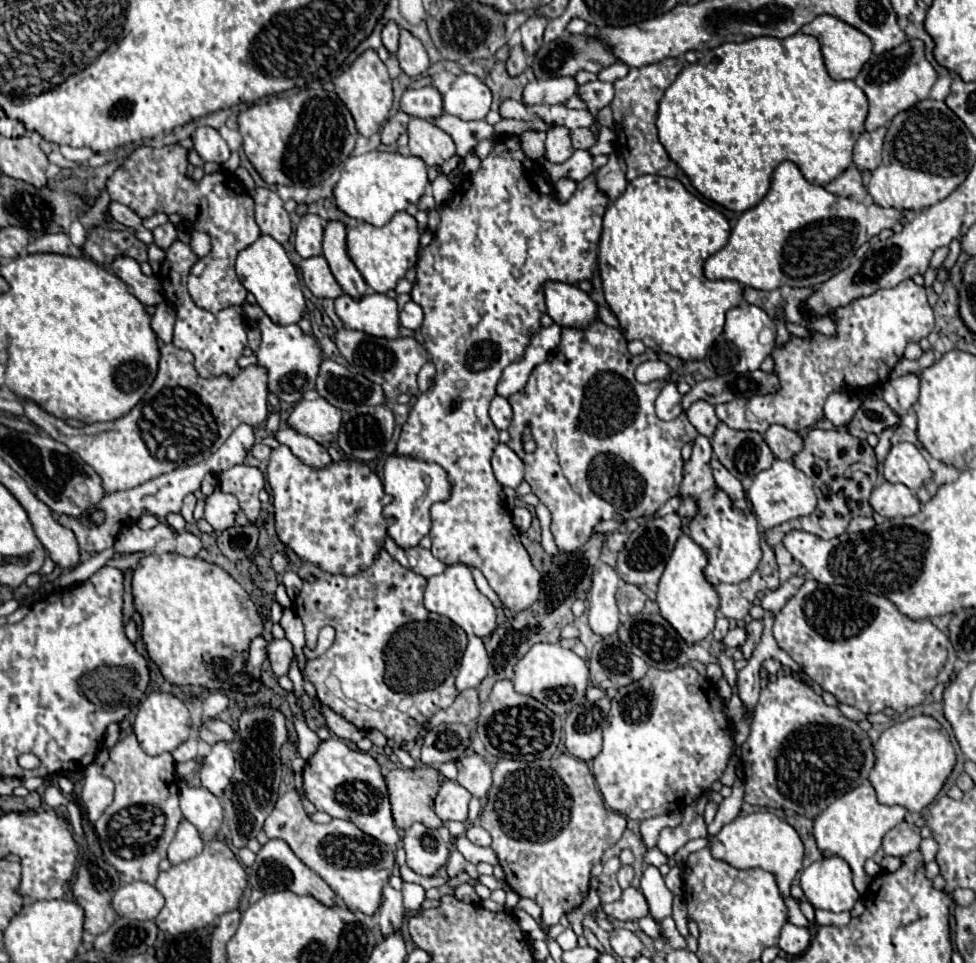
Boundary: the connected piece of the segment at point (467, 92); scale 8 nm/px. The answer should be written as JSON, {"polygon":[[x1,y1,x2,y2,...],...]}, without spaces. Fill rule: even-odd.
{"polygon":[[473,74,457,76,451,90,443,96,443,110,447,114,453,114,453,116,461,118,461,120,485,120,489,108,491,108,491,90,485,86,483,80,479,80]]}

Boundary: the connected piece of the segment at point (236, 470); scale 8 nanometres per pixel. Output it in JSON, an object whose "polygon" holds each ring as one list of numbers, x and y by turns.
{"polygon":[[233,466,219,474,219,488,223,492,233,494,239,500,241,510,249,518,249,522,257,522,261,514,259,490,265,486,265,476,259,468,251,466]]}

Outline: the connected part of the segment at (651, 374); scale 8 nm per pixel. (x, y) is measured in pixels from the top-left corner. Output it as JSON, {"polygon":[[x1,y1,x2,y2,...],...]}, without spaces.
{"polygon":[[643,362,635,371,635,378,638,382,642,383,644,379,669,379,669,366,665,362]]}

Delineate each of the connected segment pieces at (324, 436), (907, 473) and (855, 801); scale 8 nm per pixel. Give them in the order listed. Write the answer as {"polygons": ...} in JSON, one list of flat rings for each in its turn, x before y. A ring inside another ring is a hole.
{"polygons":[[[301,400,291,416,287,426,299,434,313,438,321,446,329,446,341,426,341,410,333,408,327,400]],[[909,442,891,446,883,466,885,466,883,476,887,482,901,482,915,492,931,480,931,470,927,466,927,460,917,450,917,446]],[[869,782,857,786,855,790,847,792,845,796,837,798,833,804,827,806,827,810,823,810,815,822,813,822,813,836,817,842,817,848,821,852,833,852,837,856,841,856,843,860,847,860,847,864,853,870,853,884,860,896,863,897,870,885,870,877,863,870,865,860,873,858,873,854,881,848,881,840,883,836,897,826,899,822,903,822,907,816,907,810,901,806,883,806,877,802,873,786]]]}

